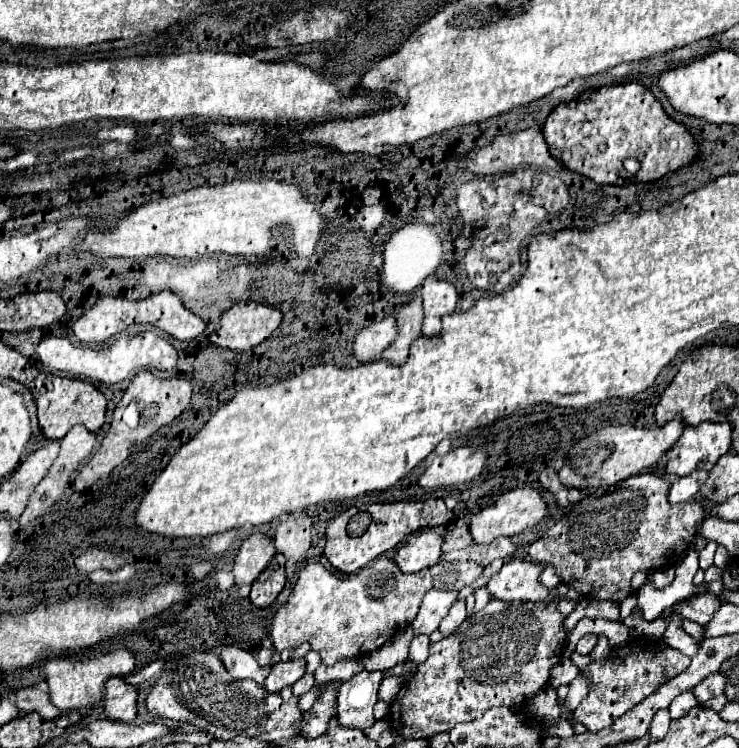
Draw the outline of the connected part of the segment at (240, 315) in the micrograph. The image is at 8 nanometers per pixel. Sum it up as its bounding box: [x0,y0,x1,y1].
[210,301,282,353]

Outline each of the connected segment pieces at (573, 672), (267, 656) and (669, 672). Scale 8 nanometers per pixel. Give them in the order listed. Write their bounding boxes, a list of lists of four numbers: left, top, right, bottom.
[[550,655,578,687],[258,647,292,665],[574,635,690,731]]

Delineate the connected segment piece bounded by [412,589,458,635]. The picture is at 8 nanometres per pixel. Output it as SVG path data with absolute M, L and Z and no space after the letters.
M438 589L428 591L424 595L422 607L420 607L420 611L412 623L414 635L418 635L418 633L430 635L432 631L436 631L440 621L448 615L450 607L456 601L458 601L458 591L438 591Z

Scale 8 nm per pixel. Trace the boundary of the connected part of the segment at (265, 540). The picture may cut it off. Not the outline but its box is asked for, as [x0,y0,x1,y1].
[234,533,276,585]

